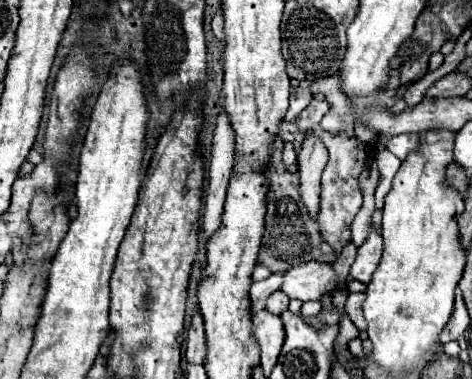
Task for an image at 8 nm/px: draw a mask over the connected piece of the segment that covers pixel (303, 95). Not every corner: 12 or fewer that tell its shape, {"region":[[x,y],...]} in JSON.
{"region":[[306,86],[290,98],[284,120],[296,122],[296,116],[310,104]]}

